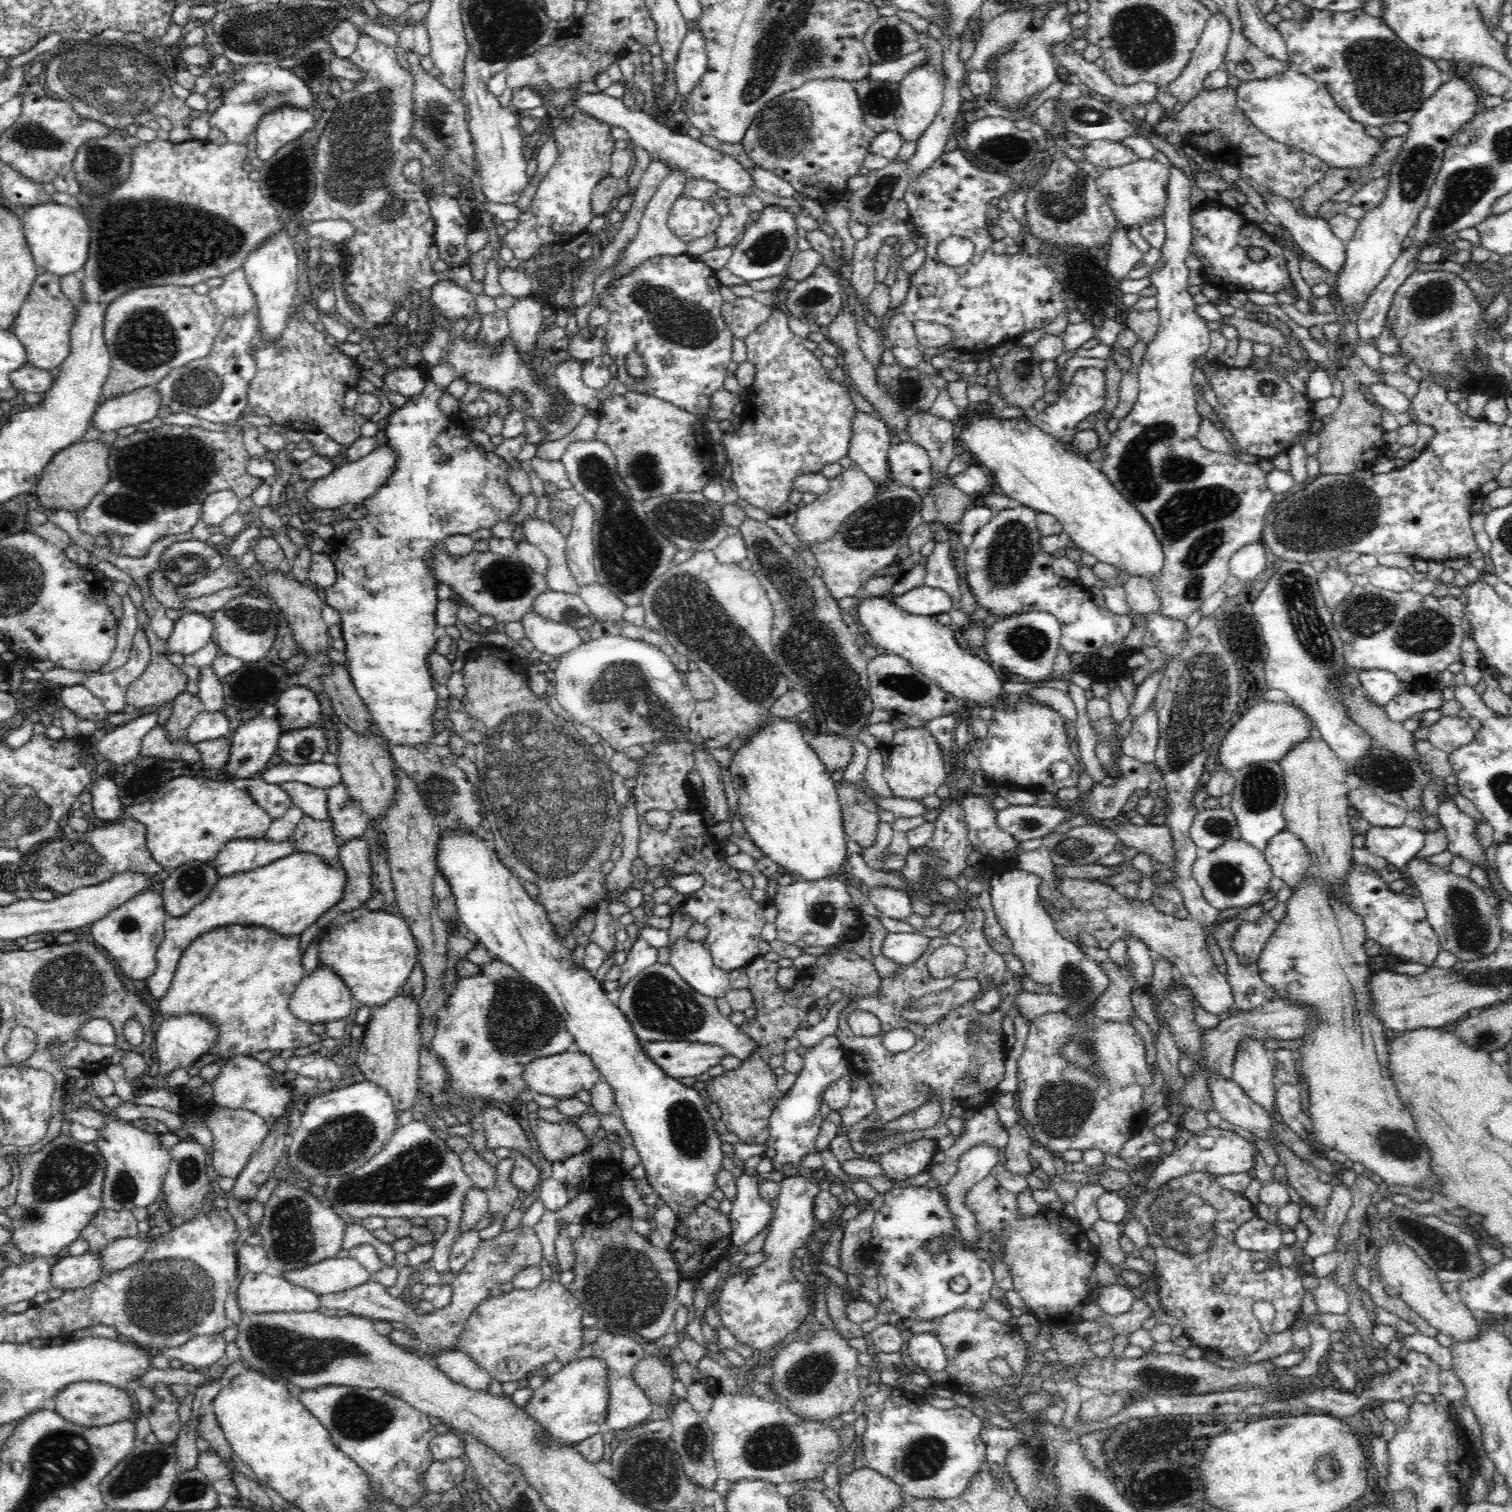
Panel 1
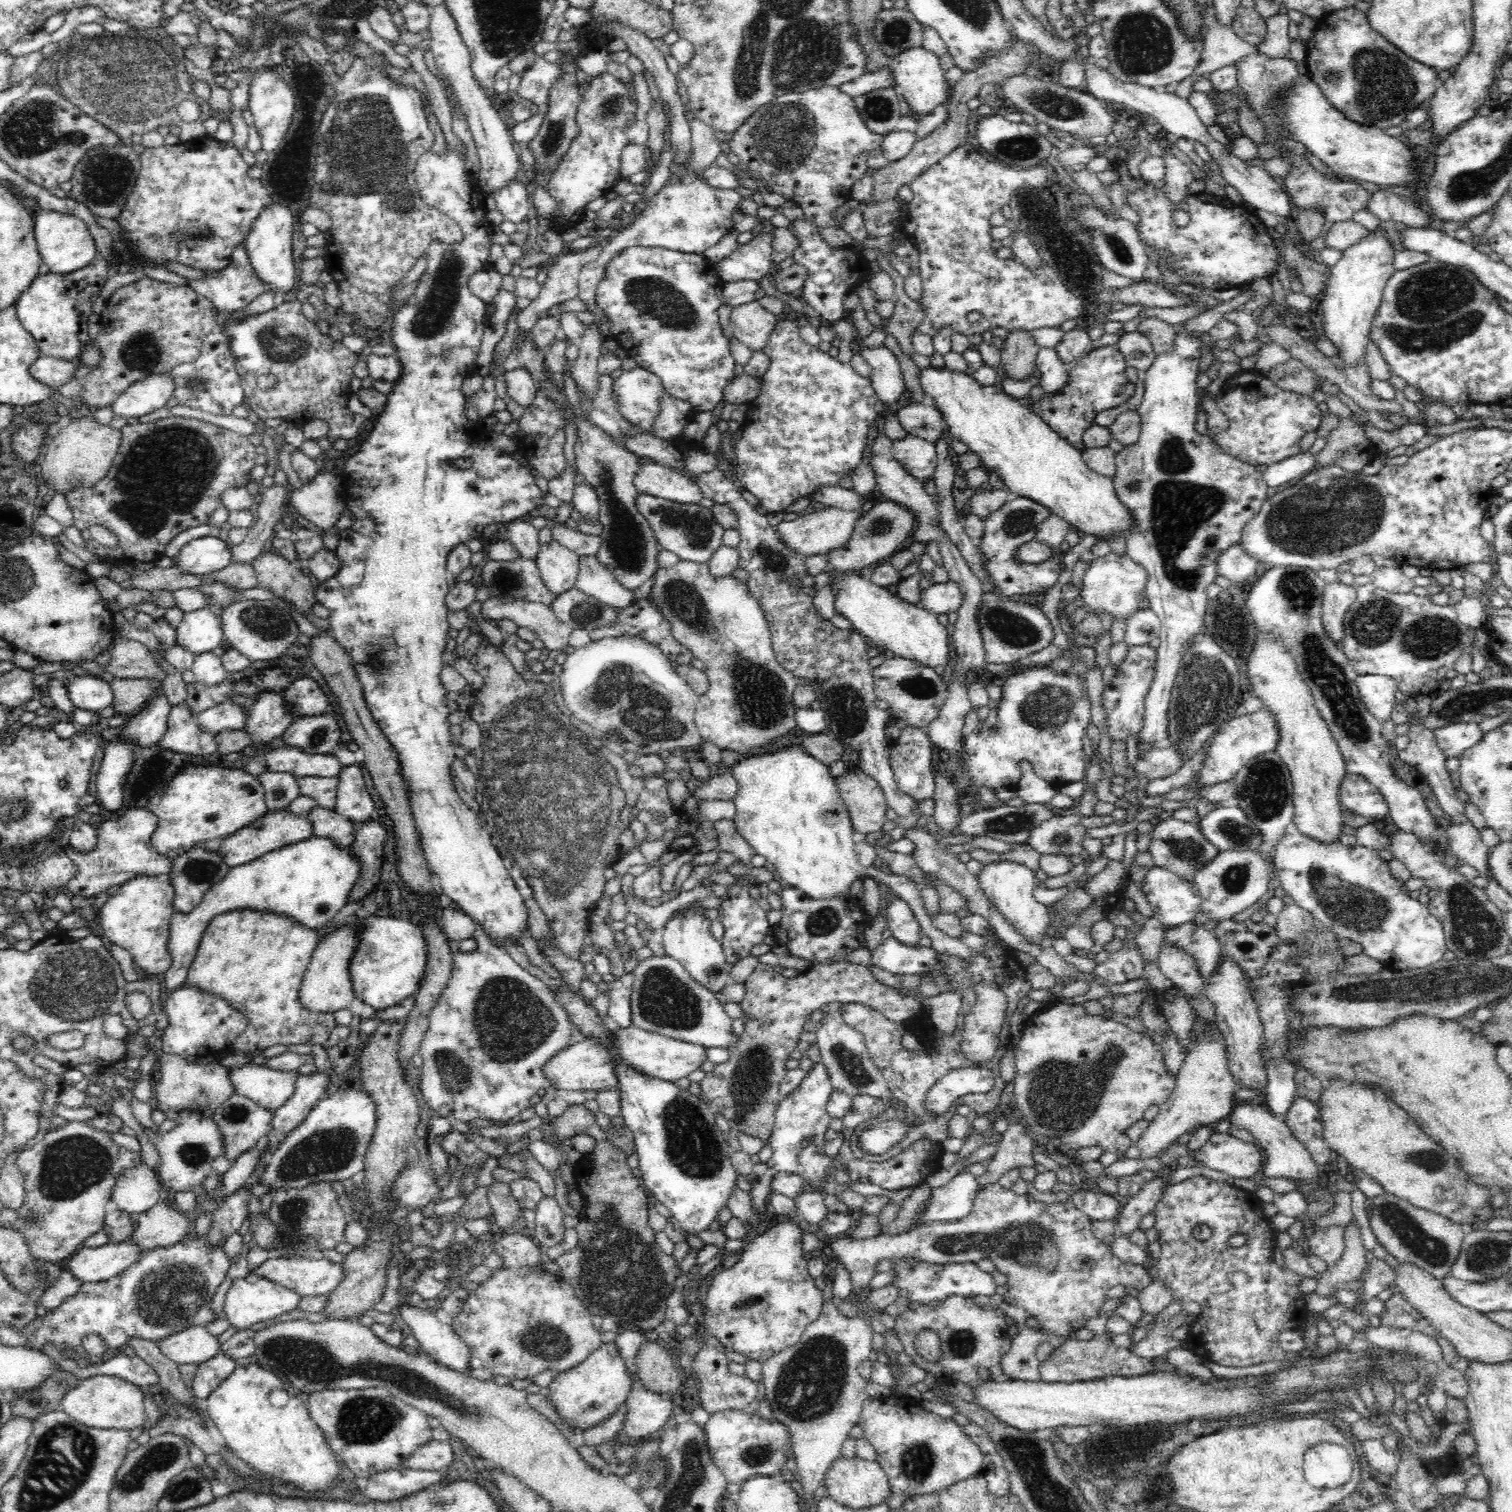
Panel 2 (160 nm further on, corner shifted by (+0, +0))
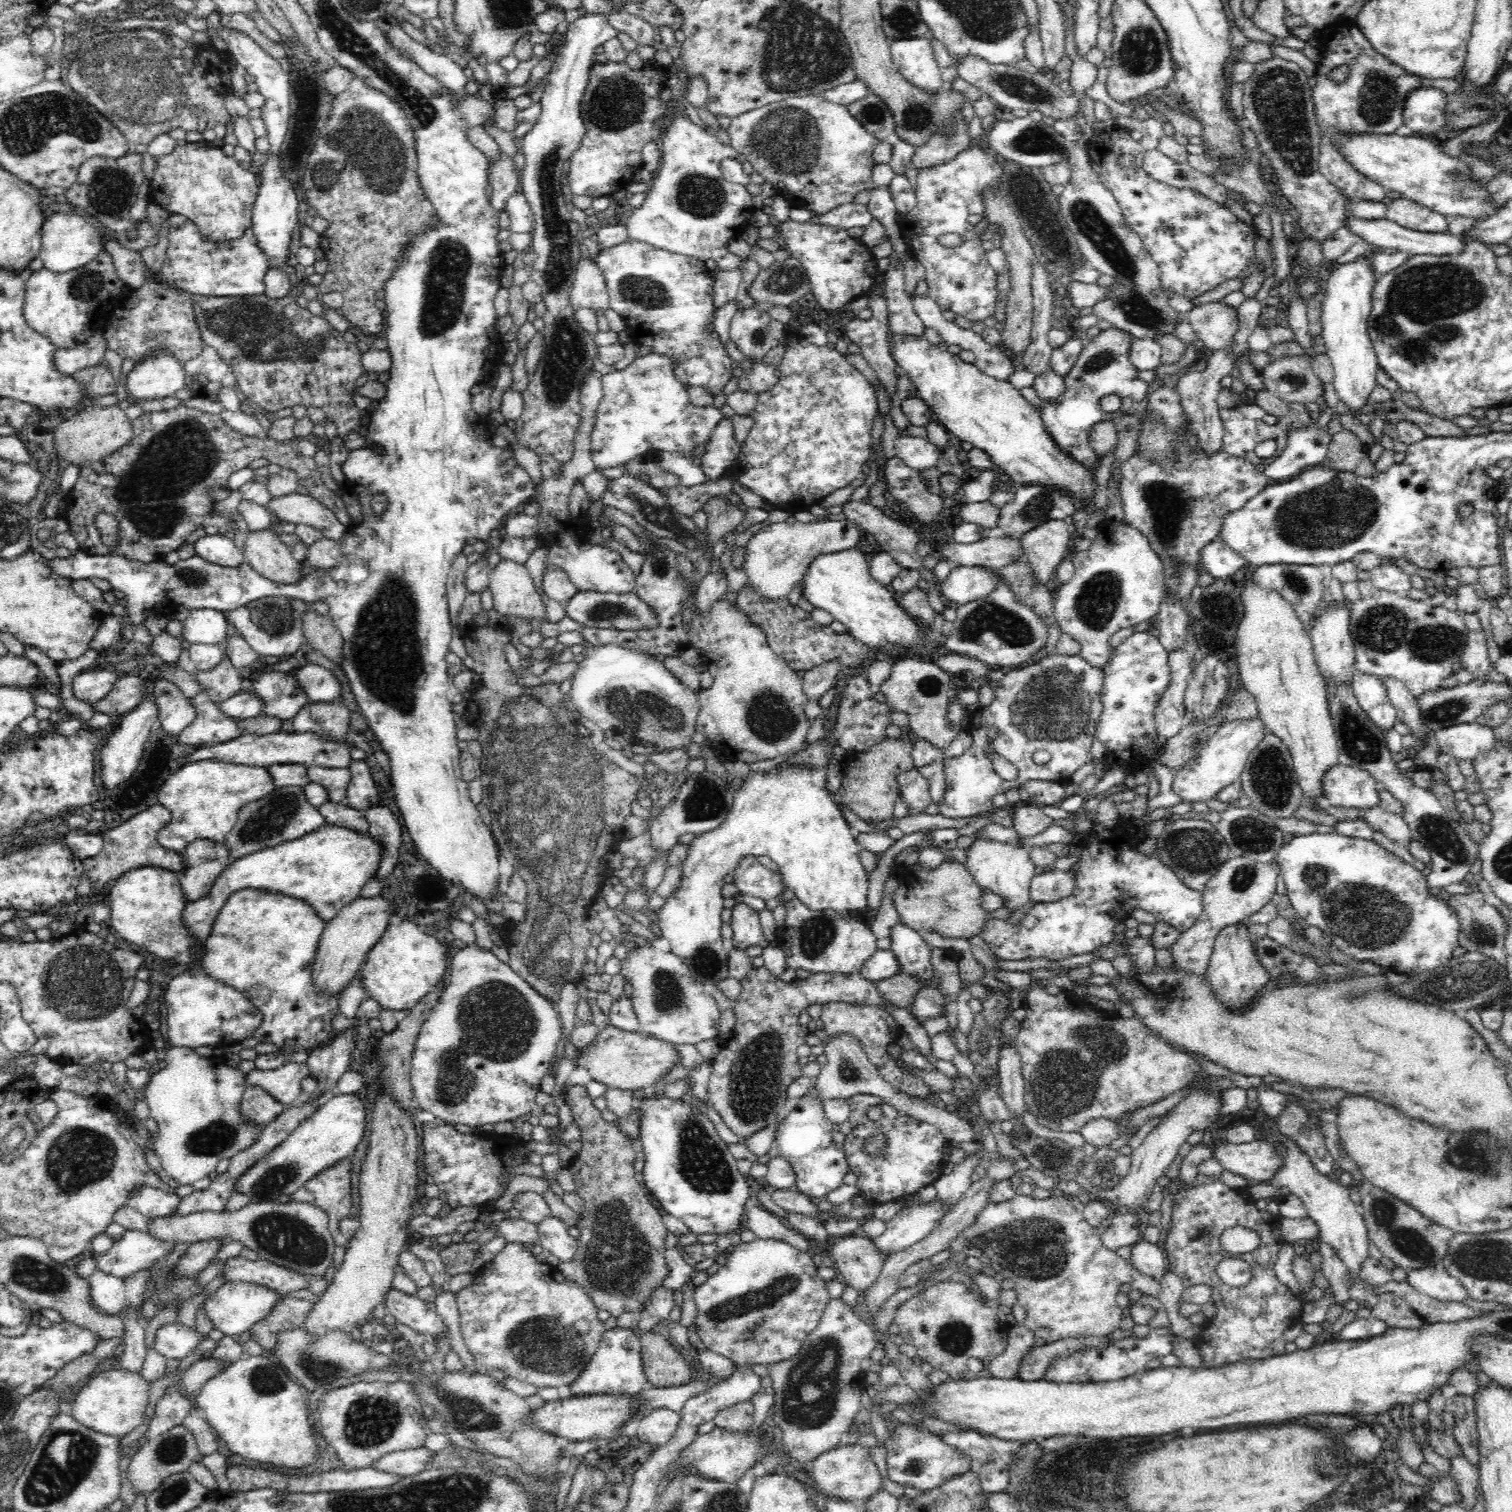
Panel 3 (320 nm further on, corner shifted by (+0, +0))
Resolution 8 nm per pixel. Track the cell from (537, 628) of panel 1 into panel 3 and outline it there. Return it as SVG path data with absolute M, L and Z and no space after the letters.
M504 558L489 572L489 588L493 594L493 608L504 616L514 614L530 620L546 620L545 604L534 589L530 572L523 564Z

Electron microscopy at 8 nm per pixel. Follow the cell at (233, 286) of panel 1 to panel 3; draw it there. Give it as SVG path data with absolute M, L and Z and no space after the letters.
M172 215L169 222L169 245L167 255L160 270L164 282L181 288L190 294L205 297L244 297L264 293L265 274L268 272L268 259L257 246L257 240L250 225L240 238L228 241L220 246L201 240L200 232L188 217Z

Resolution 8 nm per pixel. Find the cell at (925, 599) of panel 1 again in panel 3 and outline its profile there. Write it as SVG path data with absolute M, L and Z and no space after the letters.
M981 566L954 567L945 581L940 583L940 590L948 600L960 606L972 603L993 590L993 572Z

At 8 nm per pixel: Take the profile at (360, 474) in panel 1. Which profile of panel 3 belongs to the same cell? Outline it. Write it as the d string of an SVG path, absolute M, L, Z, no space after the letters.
M293 493L280 498L273 498L267 508L274 514L275 519L283 522L293 522L296 525L310 525L322 531L322 536L336 542L350 528L344 526L330 508L314 499L310 494Z

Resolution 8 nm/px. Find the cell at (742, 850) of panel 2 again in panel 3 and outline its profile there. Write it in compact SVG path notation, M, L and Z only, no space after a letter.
M754 855L746 856L738 864L733 875L732 884L738 887L742 895L760 898L763 901L778 900L779 895L788 896L785 893L785 882L782 881L781 875L762 866Z

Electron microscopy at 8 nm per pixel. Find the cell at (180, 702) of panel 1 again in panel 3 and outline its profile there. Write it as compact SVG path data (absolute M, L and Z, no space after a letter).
M225 654L215 667L207 671L198 671L195 677L198 683L202 683L202 691L206 691L212 701L219 703L242 690L242 676L238 670Z

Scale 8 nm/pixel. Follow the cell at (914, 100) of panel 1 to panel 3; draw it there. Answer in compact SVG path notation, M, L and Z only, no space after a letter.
M914 36L890 41L894 64L909 84L931 96L942 89L942 77L931 38Z

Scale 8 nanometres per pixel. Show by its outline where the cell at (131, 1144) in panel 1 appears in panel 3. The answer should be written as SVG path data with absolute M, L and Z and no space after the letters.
M140 1183L125 1198L126 1206L140 1211L149 1219L173 1214L179 1202L176 1192L169 1193L148 1183Z

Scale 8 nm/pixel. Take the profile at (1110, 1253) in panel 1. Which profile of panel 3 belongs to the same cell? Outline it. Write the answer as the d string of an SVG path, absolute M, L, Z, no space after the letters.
M1140 1239L1131 1245L1131 1263L1142 1274L1151 1275L1160 1281L1160 1278L1168 1273L1168 1261L1165 1258L1165 1250L1161 1244L1154 1244Z

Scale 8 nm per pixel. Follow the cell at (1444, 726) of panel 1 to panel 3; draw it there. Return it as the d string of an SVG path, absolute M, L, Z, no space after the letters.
M1479 723L1456 724L1435 731L1438 746L1458 760L1470 760L1486 752L1496 742L1498 730Z

